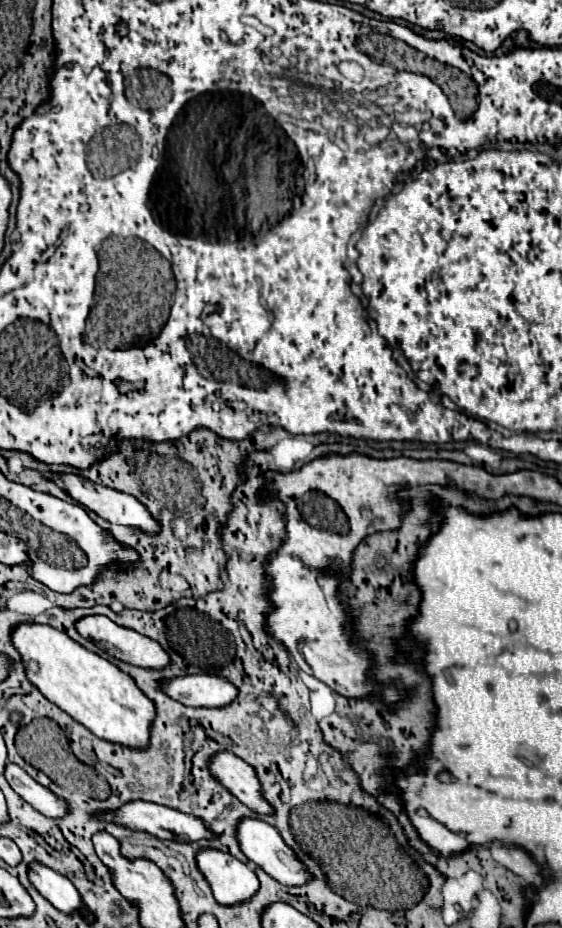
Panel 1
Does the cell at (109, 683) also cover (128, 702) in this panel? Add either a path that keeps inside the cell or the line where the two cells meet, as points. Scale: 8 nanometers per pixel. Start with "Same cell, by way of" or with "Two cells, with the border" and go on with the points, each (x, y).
Same cell, by way of (116, 695)

